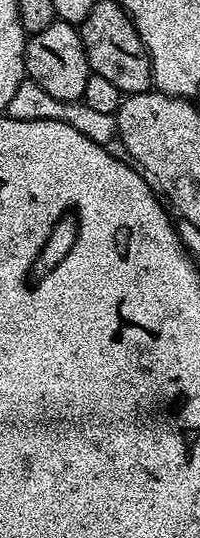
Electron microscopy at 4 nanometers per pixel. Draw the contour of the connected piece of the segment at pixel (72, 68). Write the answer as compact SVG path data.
M56 18L46 30L27 36L26 41L27 45L23 51L26 79L41 86L52 98L82 101L85 82L89 82L93 73L85 58L85 46L79 37L78 27Z

